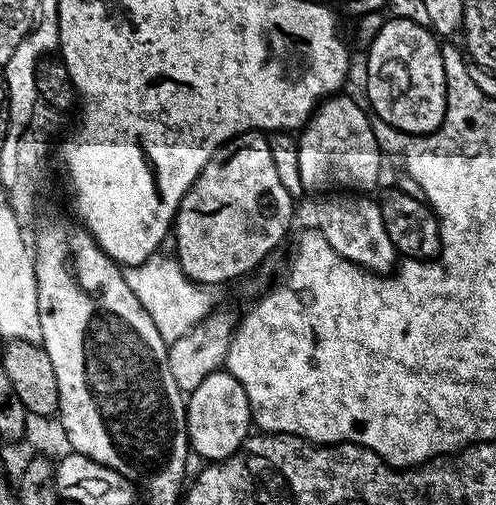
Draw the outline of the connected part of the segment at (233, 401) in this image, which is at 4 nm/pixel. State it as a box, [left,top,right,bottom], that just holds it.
[186,368,252,463]

